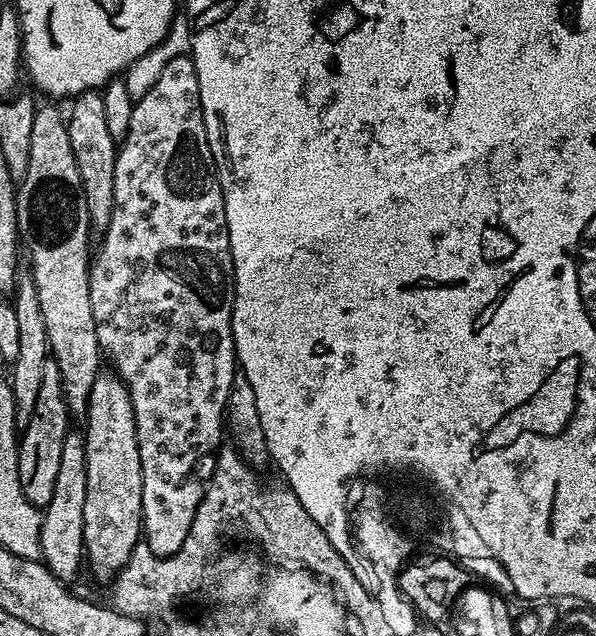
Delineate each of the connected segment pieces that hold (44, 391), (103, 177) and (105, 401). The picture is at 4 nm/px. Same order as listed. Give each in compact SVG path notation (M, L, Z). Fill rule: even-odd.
M48 359L42 373L42 387L38 389L38 399L34 402L34 412L30 414L30 422L18 436L18 482L22 486L22 494L36 508L43 509L54 495L54 481L58 474L58 465L62 458L62 442L66 442L66 434L70 430L70 413L68 403L62 390L62 374L58 374L55 360Z
M99 91L84 92L75 97L71 104L72 109L66 112L66 123L70 146L74 150L74 162L78 162L78 178L82 178L88 227L93 233L102 234L110 226L110 214L114 208L114 162L118 142L110 138L110 130L106 127L106 106Z
M101 370L94 378L88 399L88 428L83 429L86 446L86 501L83 514L85 555L96 577L109 581L124 568L130 554L140 542L143 529L141 455L138 454L138 434L134 422L134 406L130 394L119 376L112 370Z

